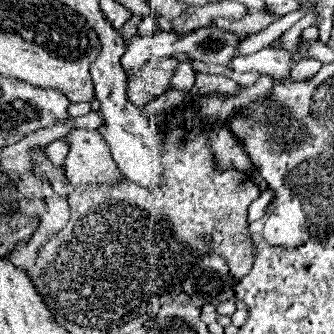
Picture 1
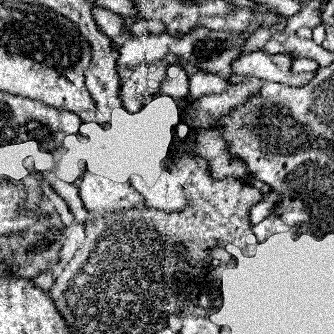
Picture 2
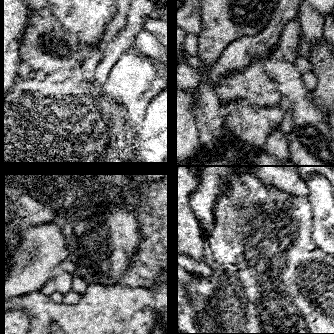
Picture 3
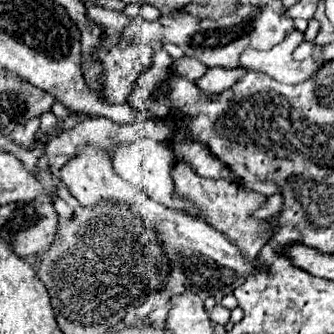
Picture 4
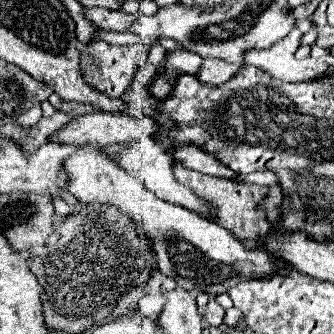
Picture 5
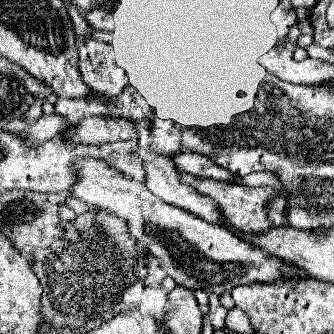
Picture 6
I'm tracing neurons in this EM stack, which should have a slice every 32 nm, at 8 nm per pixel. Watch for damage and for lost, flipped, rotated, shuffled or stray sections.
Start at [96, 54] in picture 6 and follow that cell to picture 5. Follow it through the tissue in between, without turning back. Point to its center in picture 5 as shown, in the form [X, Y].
[109, 69]

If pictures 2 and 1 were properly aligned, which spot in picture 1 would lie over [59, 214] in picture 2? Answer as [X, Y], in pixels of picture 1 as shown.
[43, 193]

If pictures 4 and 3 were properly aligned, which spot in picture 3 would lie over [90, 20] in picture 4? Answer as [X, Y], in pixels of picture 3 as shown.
[277, 28]

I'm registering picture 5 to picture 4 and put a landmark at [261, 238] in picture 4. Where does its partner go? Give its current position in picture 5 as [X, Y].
[257, 230]

